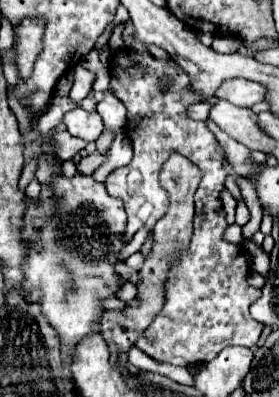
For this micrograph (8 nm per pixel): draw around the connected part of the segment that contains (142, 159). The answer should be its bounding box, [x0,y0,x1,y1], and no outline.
[106,50,262,366]

